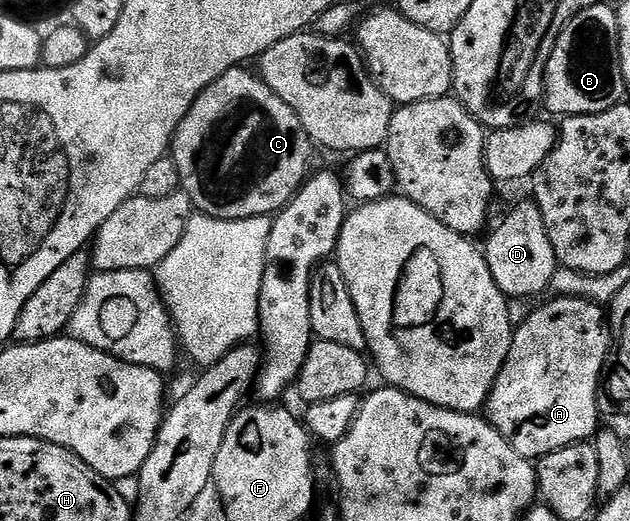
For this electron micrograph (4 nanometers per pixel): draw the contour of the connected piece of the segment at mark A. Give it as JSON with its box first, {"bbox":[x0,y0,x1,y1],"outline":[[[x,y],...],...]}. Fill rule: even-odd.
{"bbox":[484,295,609,462],"outline":[[[560,295],[552,299],[554,301],[534,308],[514,328],[507,359],[484,408],[489,424],[494,425],[509,440],[509,445],[515,447],[519,455],[532,462],[551,455],[551,451],[588,442],[598,432],[597,391],[609,355],[607,313],[598,302]]]}

